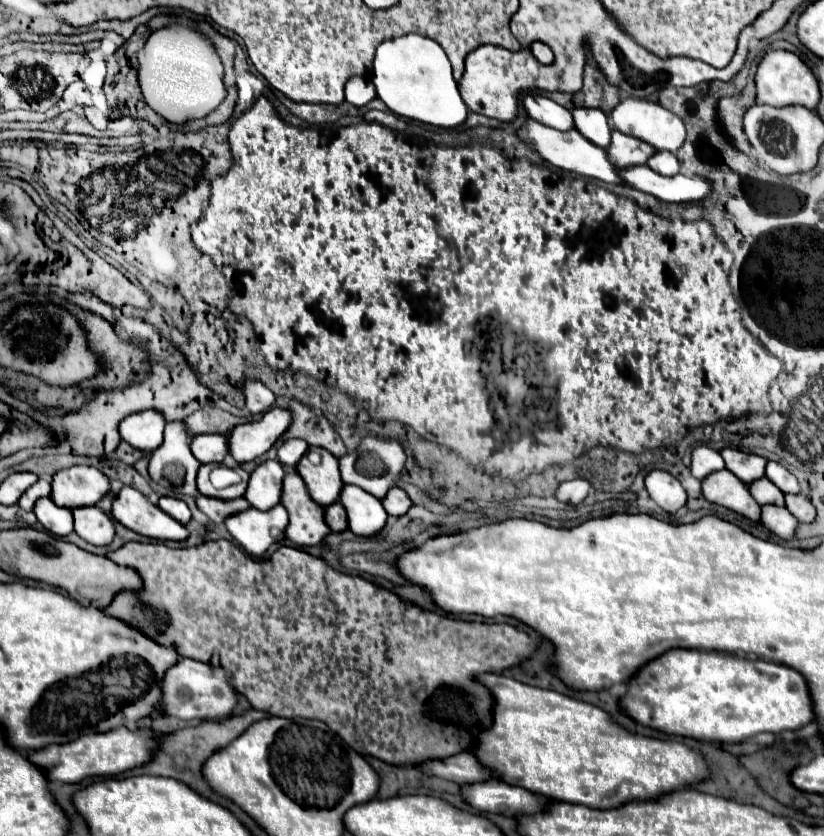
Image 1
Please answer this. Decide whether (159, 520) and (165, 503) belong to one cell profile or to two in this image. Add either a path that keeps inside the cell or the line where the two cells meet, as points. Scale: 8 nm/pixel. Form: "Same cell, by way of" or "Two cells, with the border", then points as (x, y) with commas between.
Two cells, with the border (157, 503), (166, 514), (175, 518), (178, 522), (189, 526)

